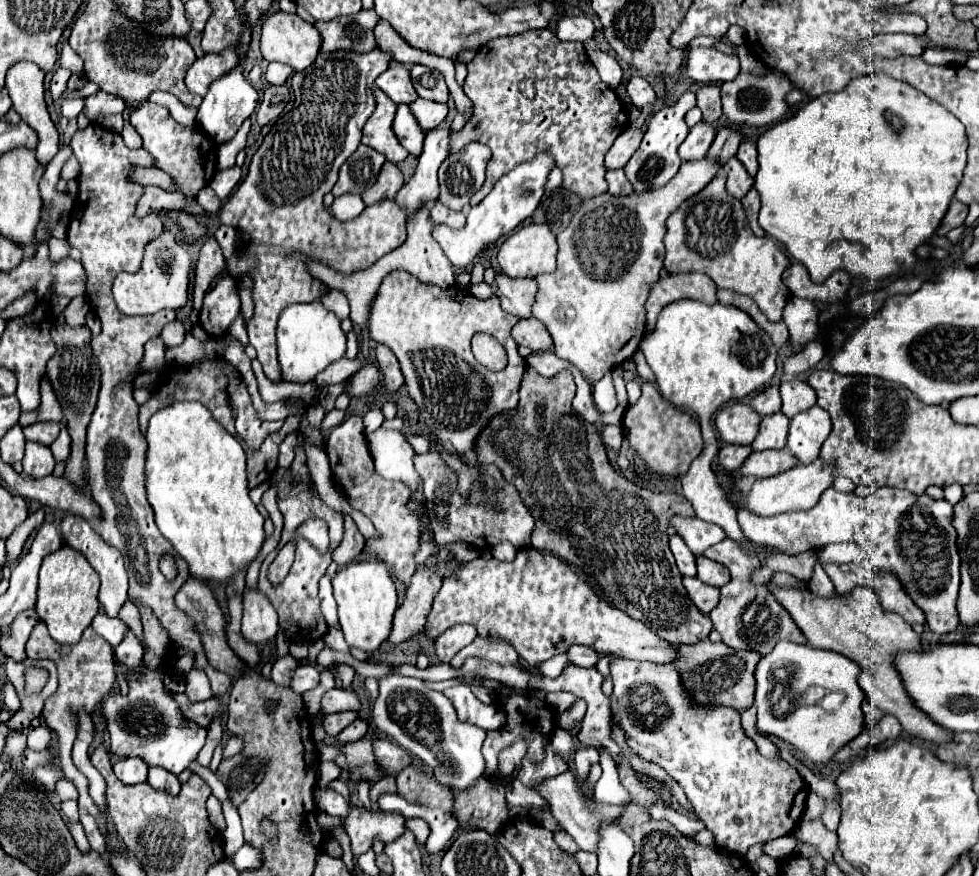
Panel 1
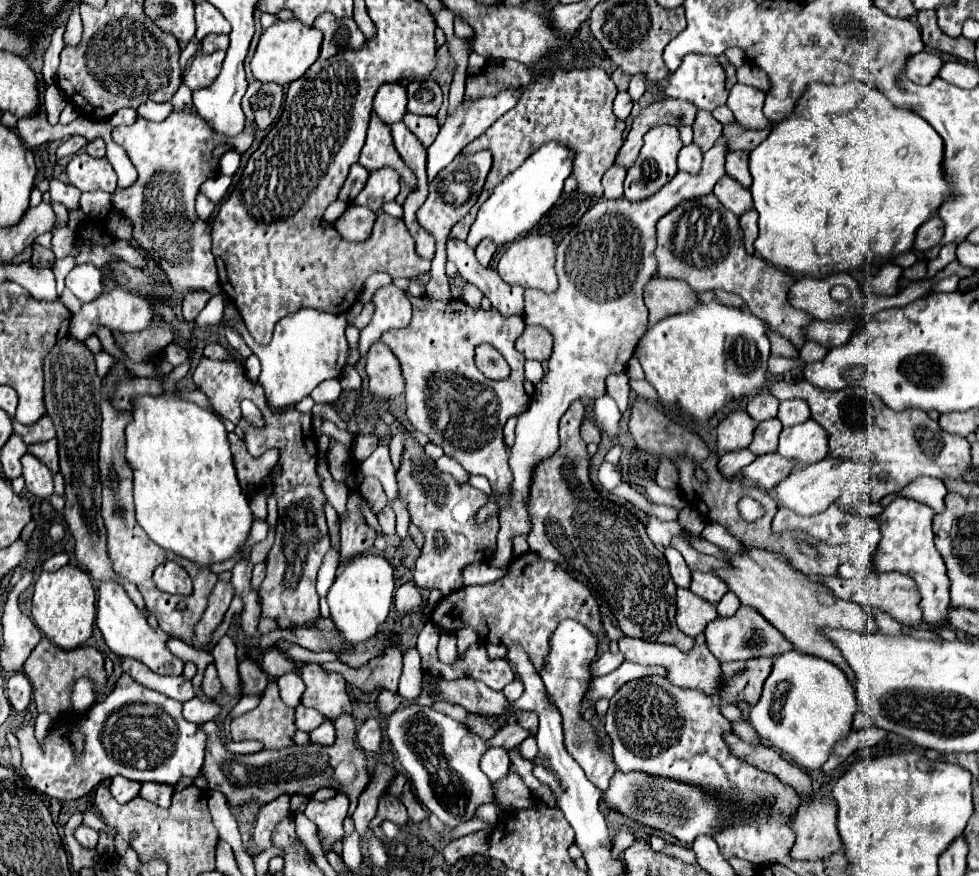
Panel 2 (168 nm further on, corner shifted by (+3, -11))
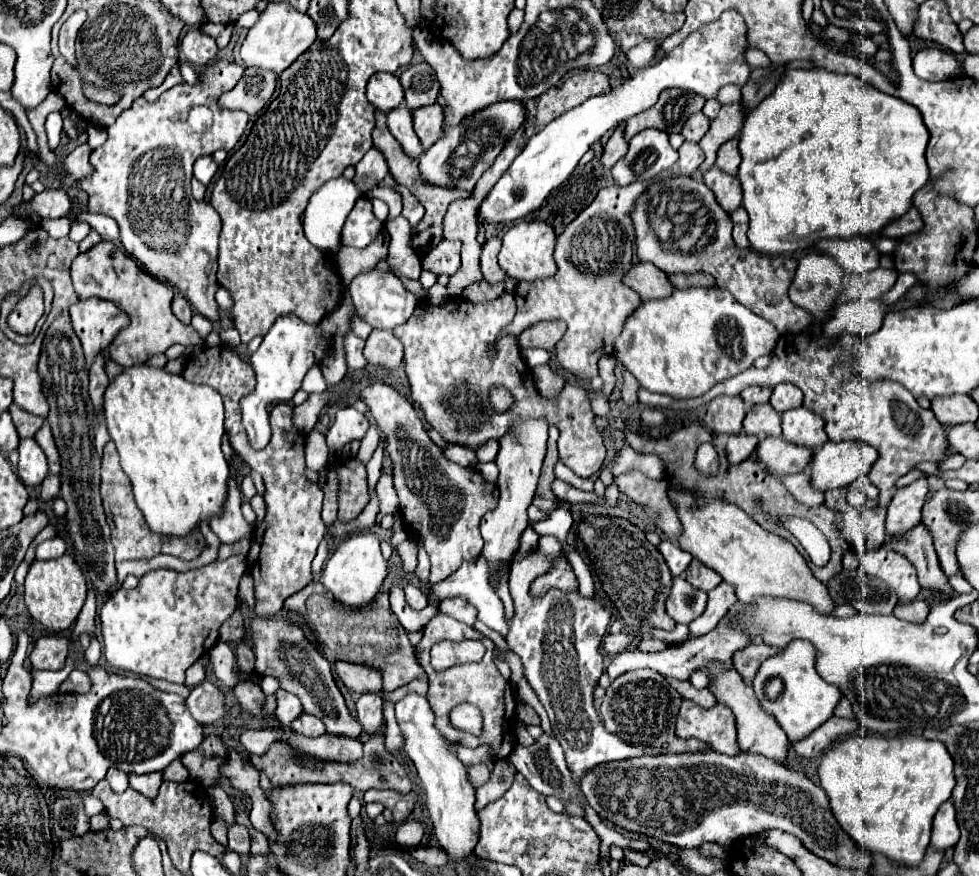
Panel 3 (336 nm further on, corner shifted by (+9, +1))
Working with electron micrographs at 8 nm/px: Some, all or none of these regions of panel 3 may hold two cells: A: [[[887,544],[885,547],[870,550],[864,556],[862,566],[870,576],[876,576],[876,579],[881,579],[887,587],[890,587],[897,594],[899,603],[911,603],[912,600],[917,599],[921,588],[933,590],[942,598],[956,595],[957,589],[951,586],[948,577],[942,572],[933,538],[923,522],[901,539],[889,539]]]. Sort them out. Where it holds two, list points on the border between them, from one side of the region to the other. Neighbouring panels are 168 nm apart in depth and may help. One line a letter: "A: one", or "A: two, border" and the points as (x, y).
A: two, border (887, 545), (901, 553), (912, 564), (916, 572), (917, 581), (921, 587)

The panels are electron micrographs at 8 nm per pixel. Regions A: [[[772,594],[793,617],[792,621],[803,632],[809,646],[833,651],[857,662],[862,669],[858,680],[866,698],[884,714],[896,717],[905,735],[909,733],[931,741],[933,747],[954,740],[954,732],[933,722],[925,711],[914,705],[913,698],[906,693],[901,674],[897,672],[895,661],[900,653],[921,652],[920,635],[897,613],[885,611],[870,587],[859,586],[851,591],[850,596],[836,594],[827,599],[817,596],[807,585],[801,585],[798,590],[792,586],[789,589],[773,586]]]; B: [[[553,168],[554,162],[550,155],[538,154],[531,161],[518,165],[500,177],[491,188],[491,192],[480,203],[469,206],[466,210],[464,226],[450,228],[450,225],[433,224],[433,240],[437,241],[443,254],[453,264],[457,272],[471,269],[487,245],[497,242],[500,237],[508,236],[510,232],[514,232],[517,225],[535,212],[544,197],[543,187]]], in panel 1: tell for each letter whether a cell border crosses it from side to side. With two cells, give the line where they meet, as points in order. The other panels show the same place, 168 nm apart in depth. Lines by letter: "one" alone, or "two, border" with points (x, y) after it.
A: one
B: one

